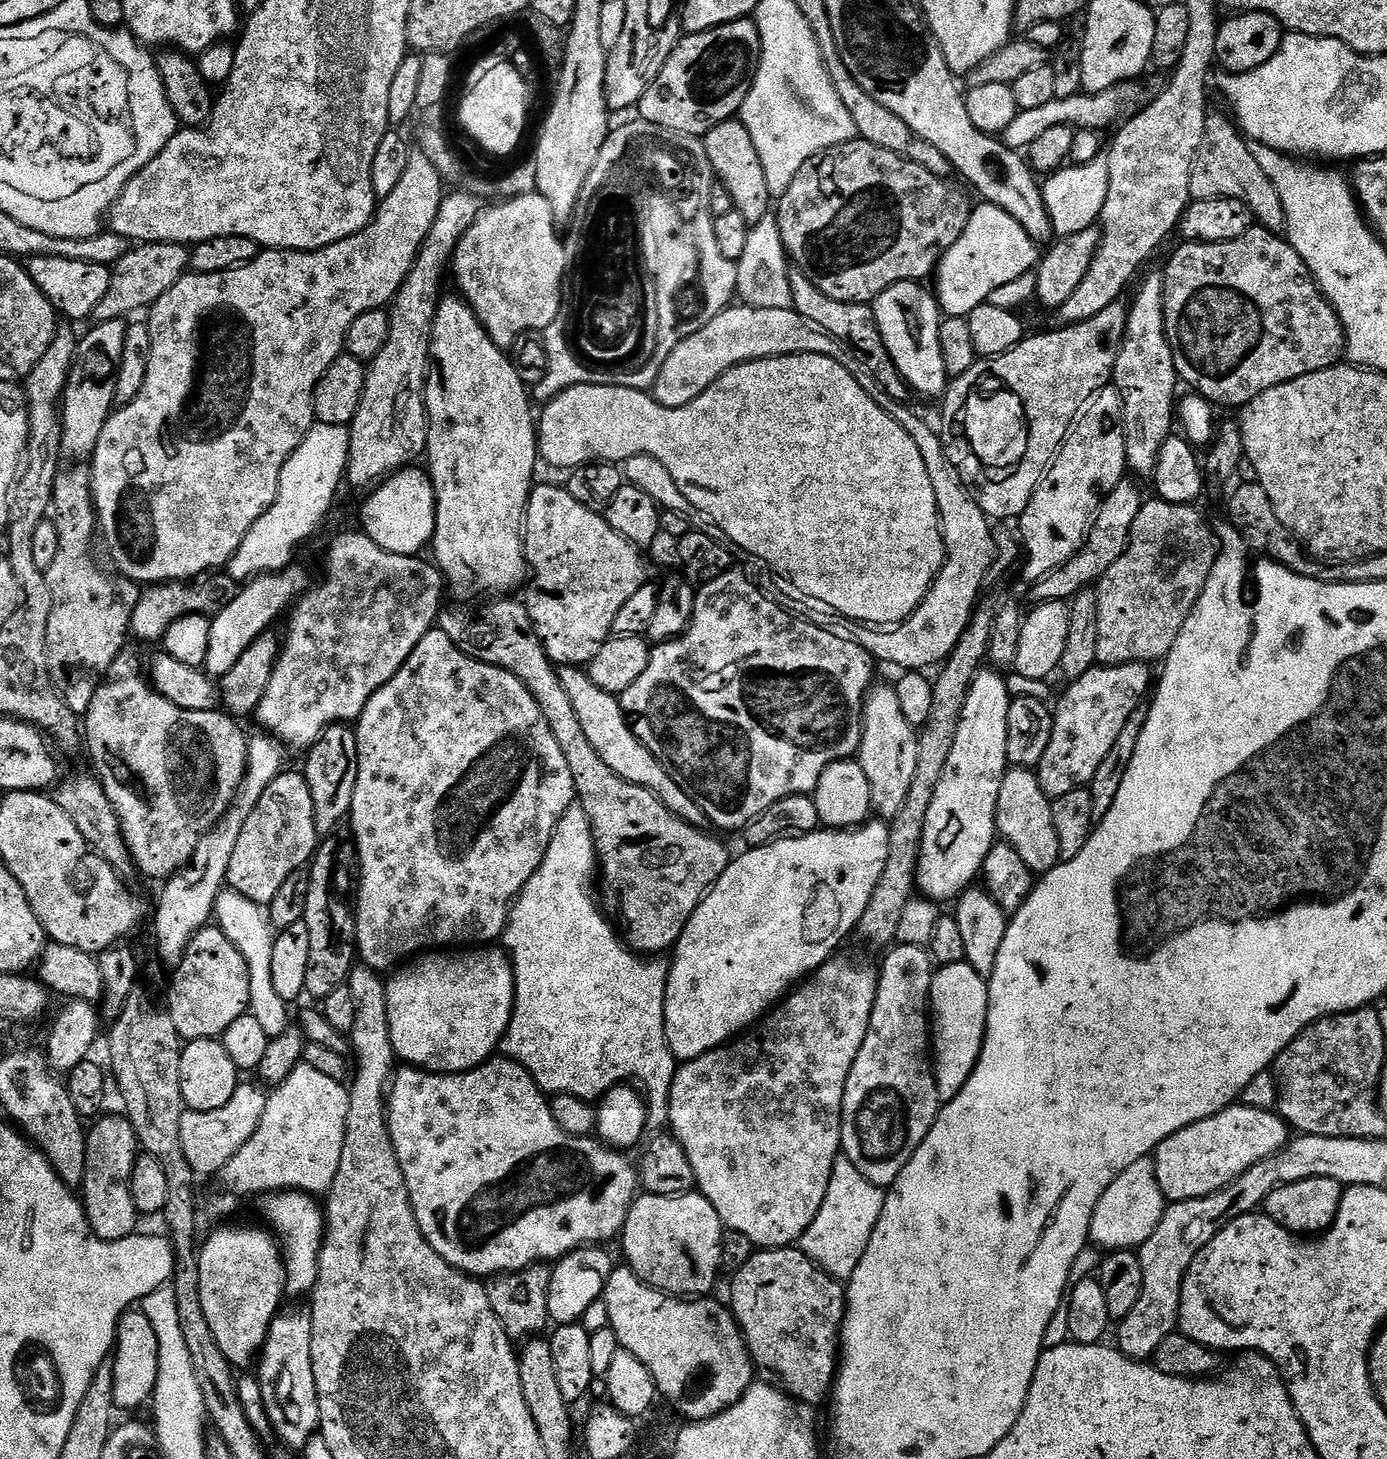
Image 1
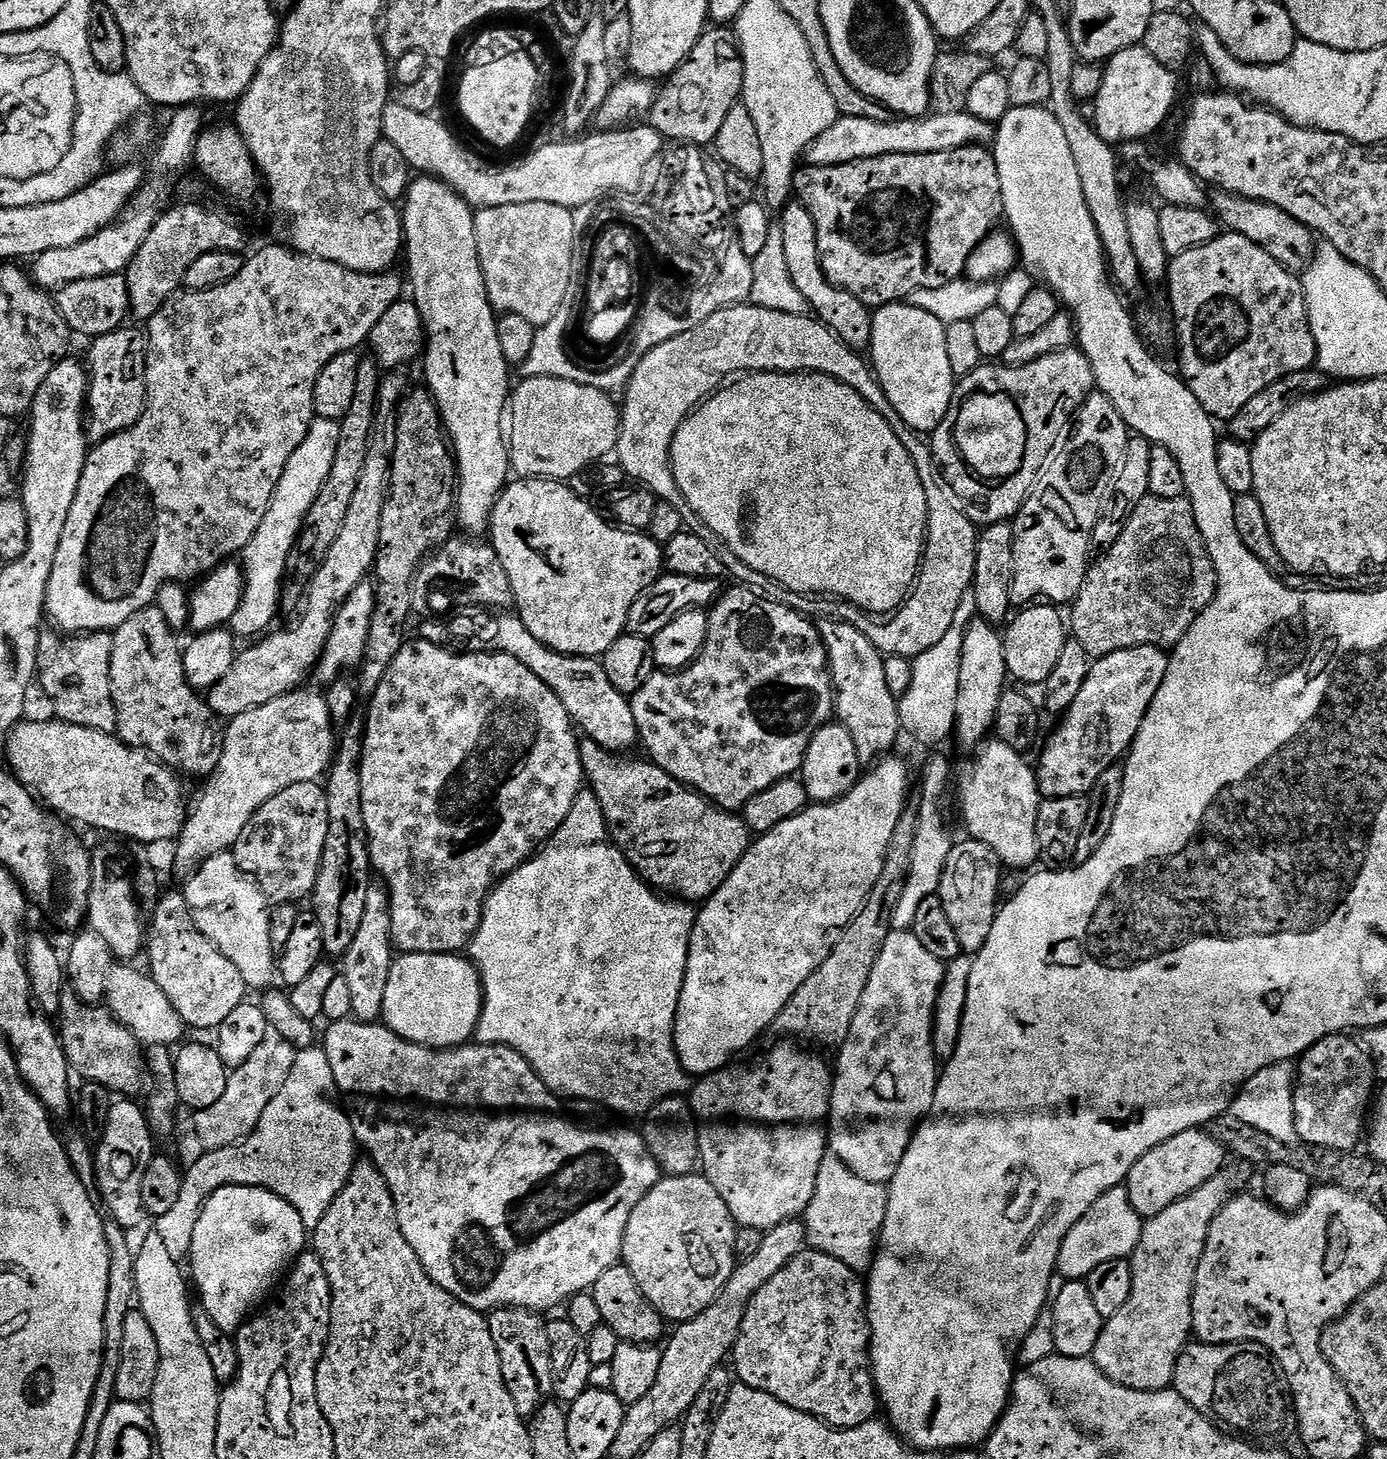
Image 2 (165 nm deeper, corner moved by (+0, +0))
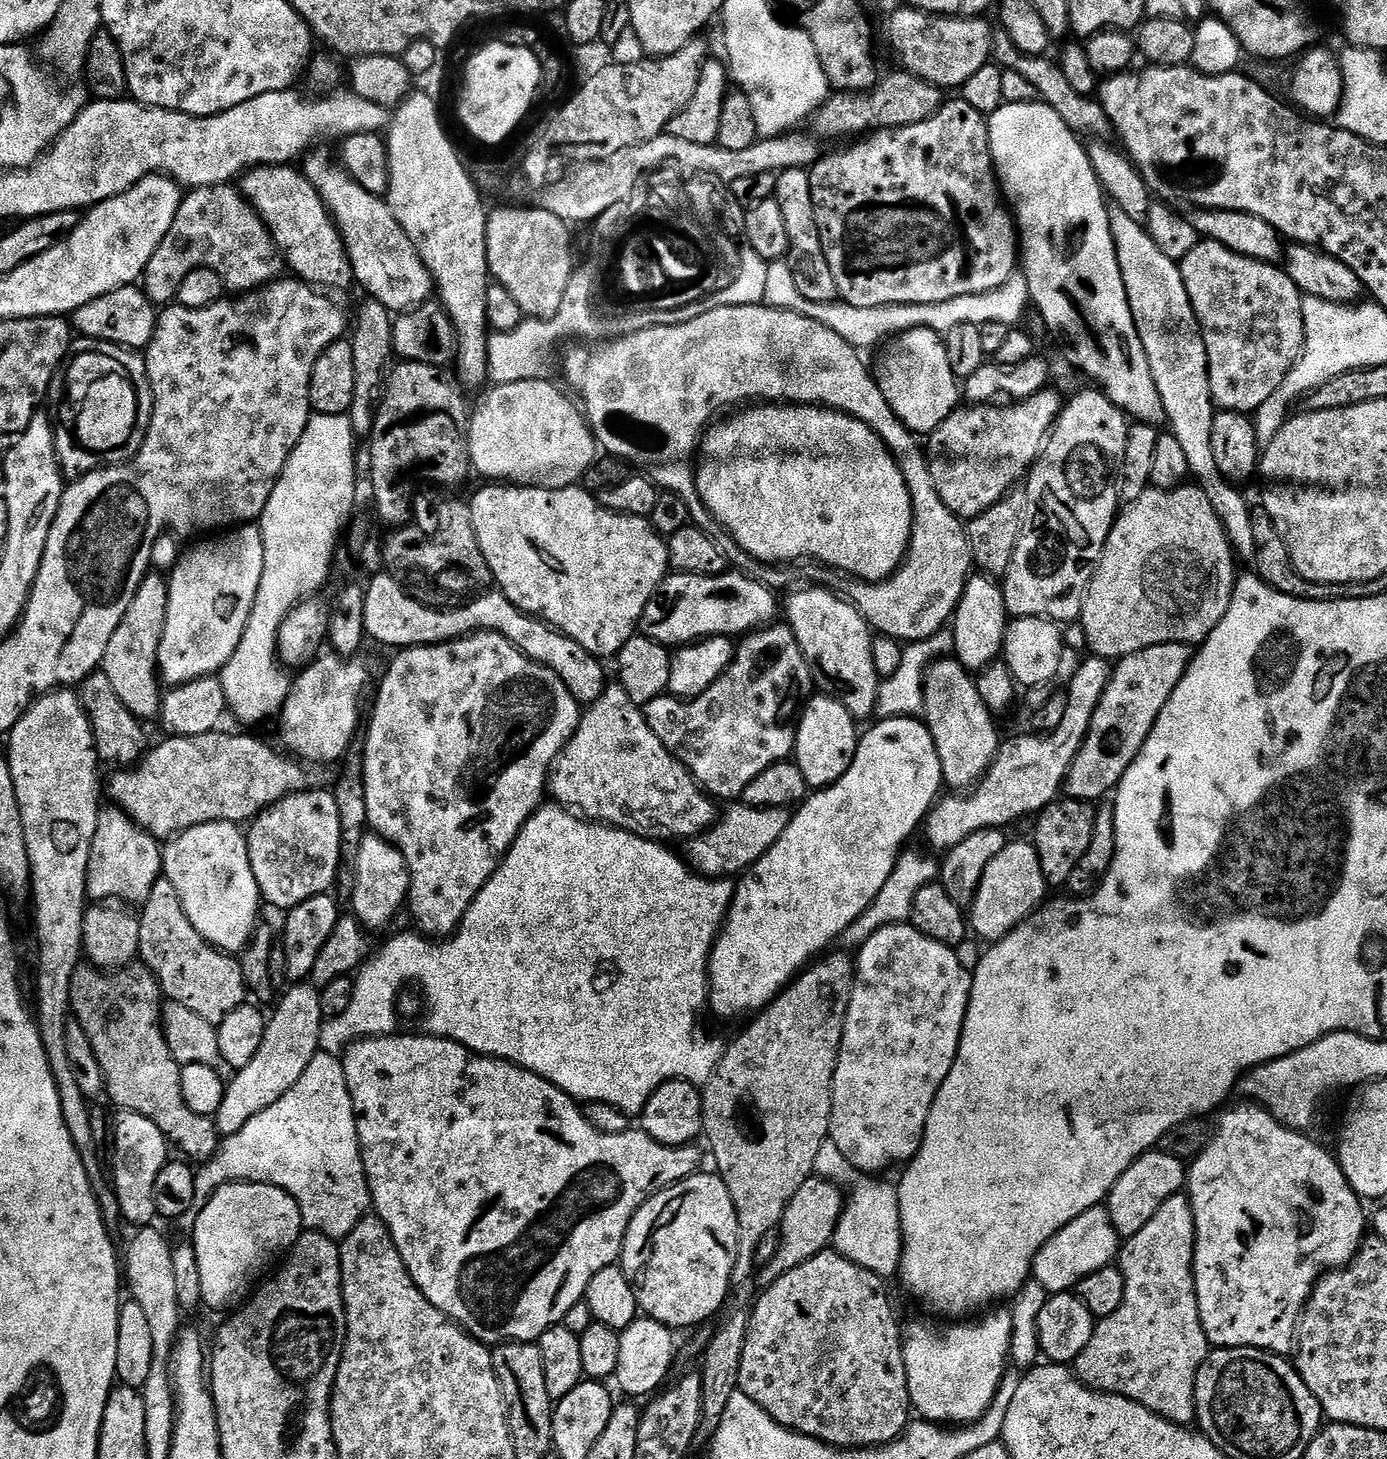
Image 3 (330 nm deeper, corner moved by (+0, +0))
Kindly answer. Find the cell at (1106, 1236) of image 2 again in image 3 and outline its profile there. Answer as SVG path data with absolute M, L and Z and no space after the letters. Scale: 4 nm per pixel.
M1107 1207L1091 1208L1086 1214L1074 1218L1070 1226L1058 1230L1058 1234L1042 1246L1032 1264L1034 1278L1049 1294L1075 1289L1086 1274L1109 1267L1117 1259L1121 1247L1122 1238L1114 1230L1114 1222L1110 1222Z

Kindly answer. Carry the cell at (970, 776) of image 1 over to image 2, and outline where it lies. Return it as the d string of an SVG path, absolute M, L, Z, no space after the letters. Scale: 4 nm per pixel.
M975 619L965 632L962 645L962 666L959 671L958 698L956 725L954 736L960 739L964 748L979 749L989 739L990 733L996 726L998 714L998 702L1006 691L1006 683L1009 679L1008 667L1006 666L1006 654L1004 653L1004 638L998 631L997 625L987 624L985 620Z

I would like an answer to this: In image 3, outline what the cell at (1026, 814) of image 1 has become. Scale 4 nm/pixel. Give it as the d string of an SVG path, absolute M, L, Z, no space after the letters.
M955 658L933 660L924 671L924 709L922 719L934 738L938 758L942 762L944 783L952 790L968 790L988 771L1002 736L996 733L994 713L978 695L973 673Z

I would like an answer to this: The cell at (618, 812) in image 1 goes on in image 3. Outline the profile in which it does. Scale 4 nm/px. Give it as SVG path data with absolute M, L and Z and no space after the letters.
M732 802L725 808L728 809L725 812L723 809L722 815L707 832L701 832L699 836L694 836L687 841L686 863L693 872L699 875L709 878L739 877L747 872L749 866L754 862L758 862L758 858L762 858L762 854L766 854L766 850L770 850L770 846L774 846L774 842L778 842L778 838L782 838L786 826L790 826L792 821L792 812L787 808L752 808L743 802Z

